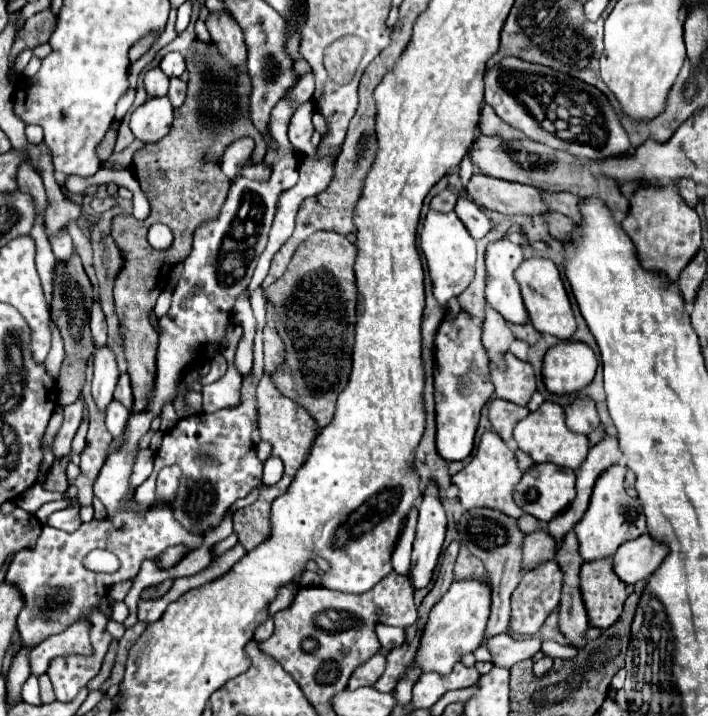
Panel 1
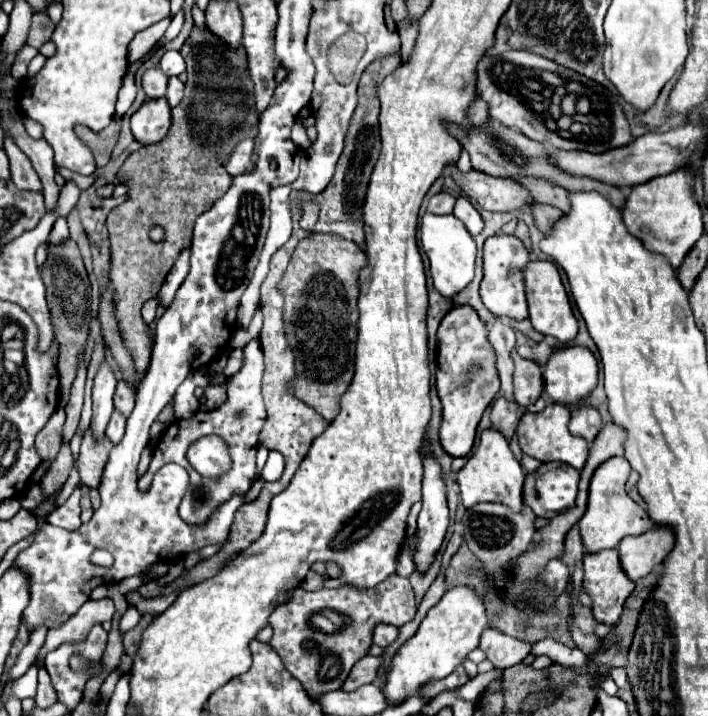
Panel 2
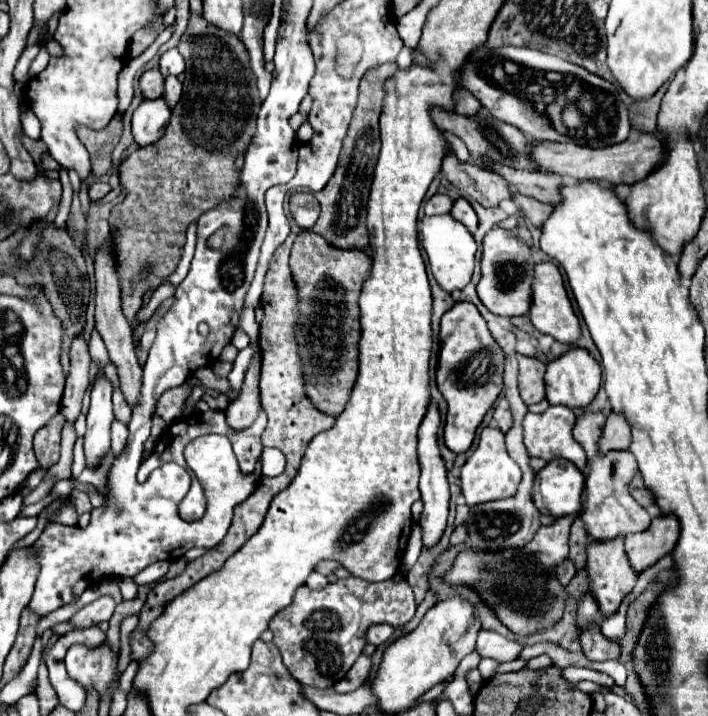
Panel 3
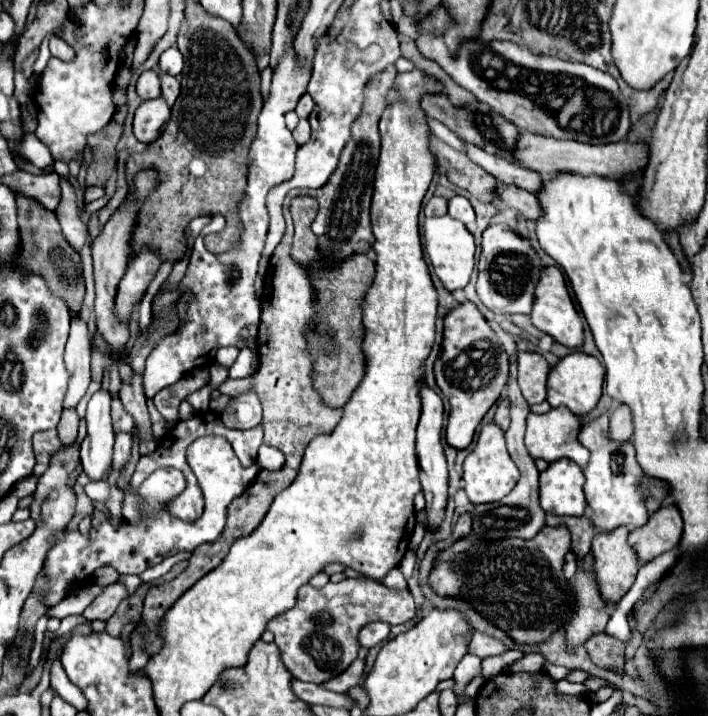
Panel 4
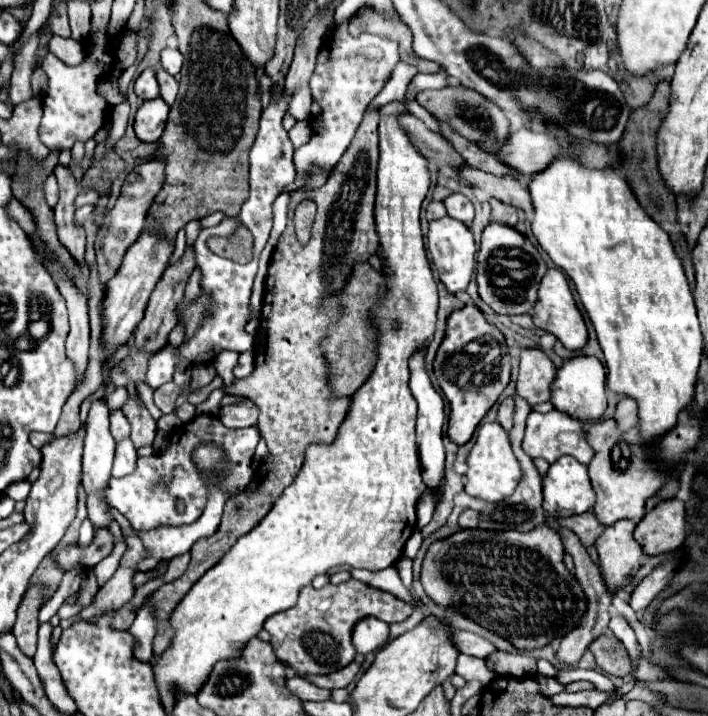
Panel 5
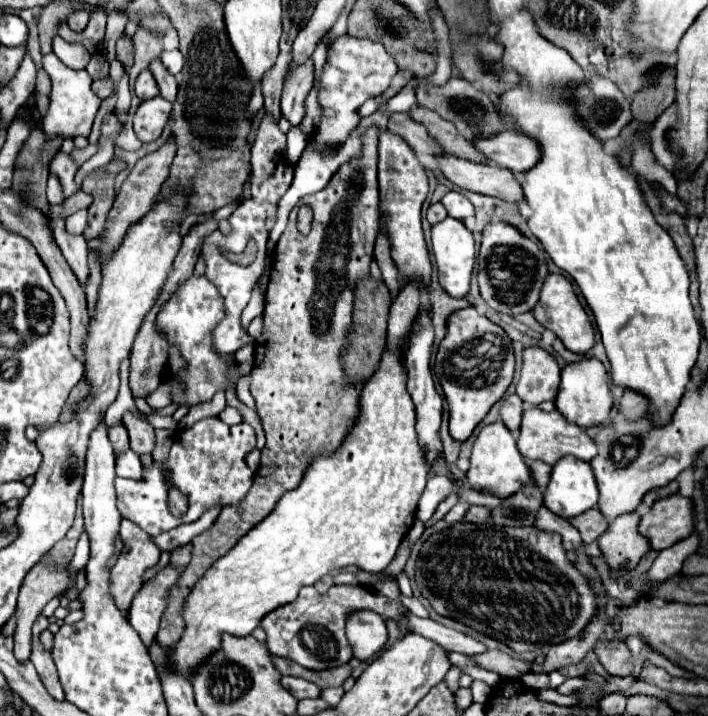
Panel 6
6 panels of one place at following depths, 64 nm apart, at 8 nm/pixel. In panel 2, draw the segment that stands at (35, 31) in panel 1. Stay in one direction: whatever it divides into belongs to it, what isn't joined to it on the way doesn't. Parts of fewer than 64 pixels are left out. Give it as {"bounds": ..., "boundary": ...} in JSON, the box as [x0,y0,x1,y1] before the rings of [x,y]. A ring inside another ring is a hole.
{"bounds":[28,14,54,48],"boundary":[[[34,14],[32,16],[32,26],[30,26],[30,36],[28,36],[28,44],[34,48],[40,48],[44,42],[50,40],[52,32],[54,32],[54,24],[50,22],[48,14]]]}

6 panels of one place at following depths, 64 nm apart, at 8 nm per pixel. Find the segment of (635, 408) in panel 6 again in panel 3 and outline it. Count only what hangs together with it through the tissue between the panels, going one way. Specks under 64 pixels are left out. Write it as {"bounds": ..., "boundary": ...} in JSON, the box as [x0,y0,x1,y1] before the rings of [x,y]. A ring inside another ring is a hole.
{"bounds":[600,412,632,452],"boundary":[[[612,412],[608,416],[604,434],[600,438],[600,450],[602,452],[608,452],[608,450],[628,448],[630,446],[630,438],[632,438],[632,432],[630,432],[630,426],[628,426],[624,414]]]}

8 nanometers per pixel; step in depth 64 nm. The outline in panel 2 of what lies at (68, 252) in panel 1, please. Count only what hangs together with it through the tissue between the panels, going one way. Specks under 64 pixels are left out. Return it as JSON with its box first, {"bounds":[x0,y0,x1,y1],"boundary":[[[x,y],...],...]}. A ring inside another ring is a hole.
{"bounds":[50,216,68,242],"boundary":[[[60,216],[58,220],[56,220],[56,224],[54,224],[54,228],[52,228],[52,232],[50,232],[50,242],[62,242],[62,240],[66,240],[68,238],[68,224],[66,224],[66,218],[64,216]]]}

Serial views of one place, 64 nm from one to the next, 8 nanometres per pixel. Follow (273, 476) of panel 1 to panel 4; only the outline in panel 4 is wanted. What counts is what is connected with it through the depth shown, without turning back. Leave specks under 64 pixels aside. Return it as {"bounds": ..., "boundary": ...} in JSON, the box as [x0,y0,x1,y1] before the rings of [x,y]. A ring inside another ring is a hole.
{"bounds":[258,446,284,470],"boundary":[[[262,446],[258,450],[258,466],[260,468],[266,468],[266,470],[278,470],[282,464],[284,464],[284,454],[276,448],[270,448],[270,446]]]}

